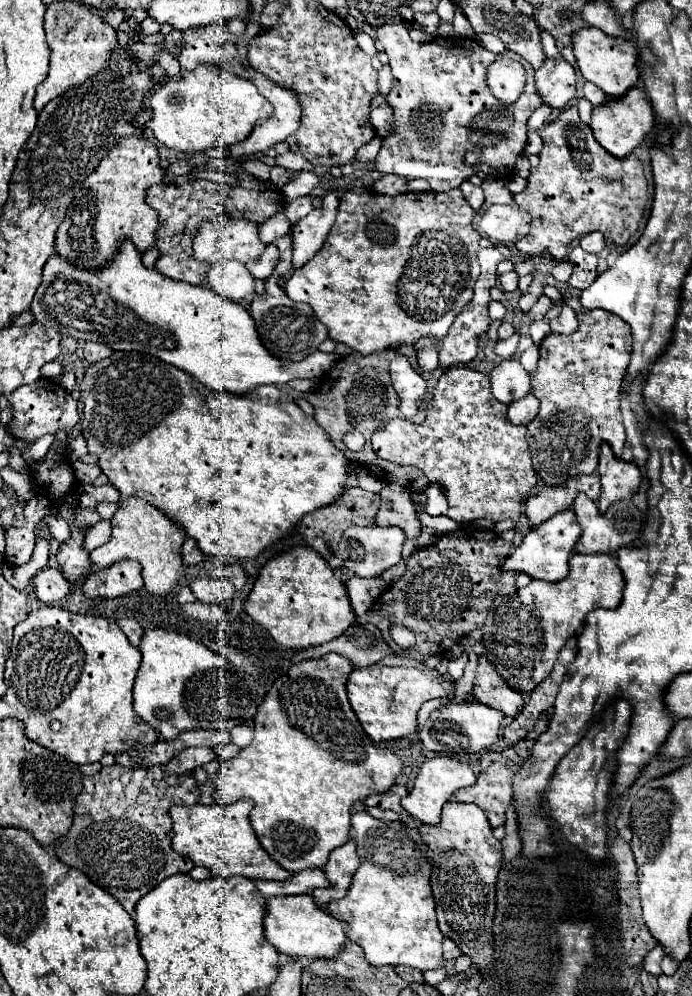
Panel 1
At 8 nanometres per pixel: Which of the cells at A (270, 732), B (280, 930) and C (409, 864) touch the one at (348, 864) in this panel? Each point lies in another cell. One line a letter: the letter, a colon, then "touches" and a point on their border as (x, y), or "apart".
A: touches (334, 849)
B: touches (315, 902)
C: touches (352, 875)

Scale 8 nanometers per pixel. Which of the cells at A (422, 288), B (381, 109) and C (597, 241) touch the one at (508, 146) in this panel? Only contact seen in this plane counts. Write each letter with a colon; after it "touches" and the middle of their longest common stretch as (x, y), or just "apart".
A: touches (444, 191)
B: touches (393, 118)
C: apart

